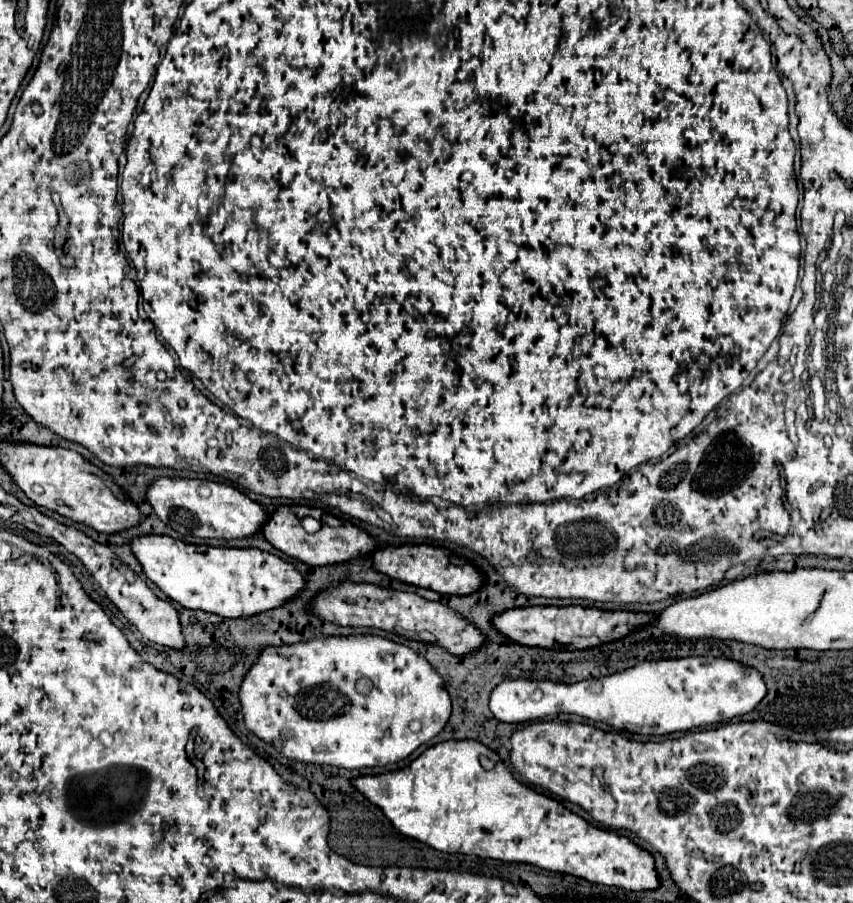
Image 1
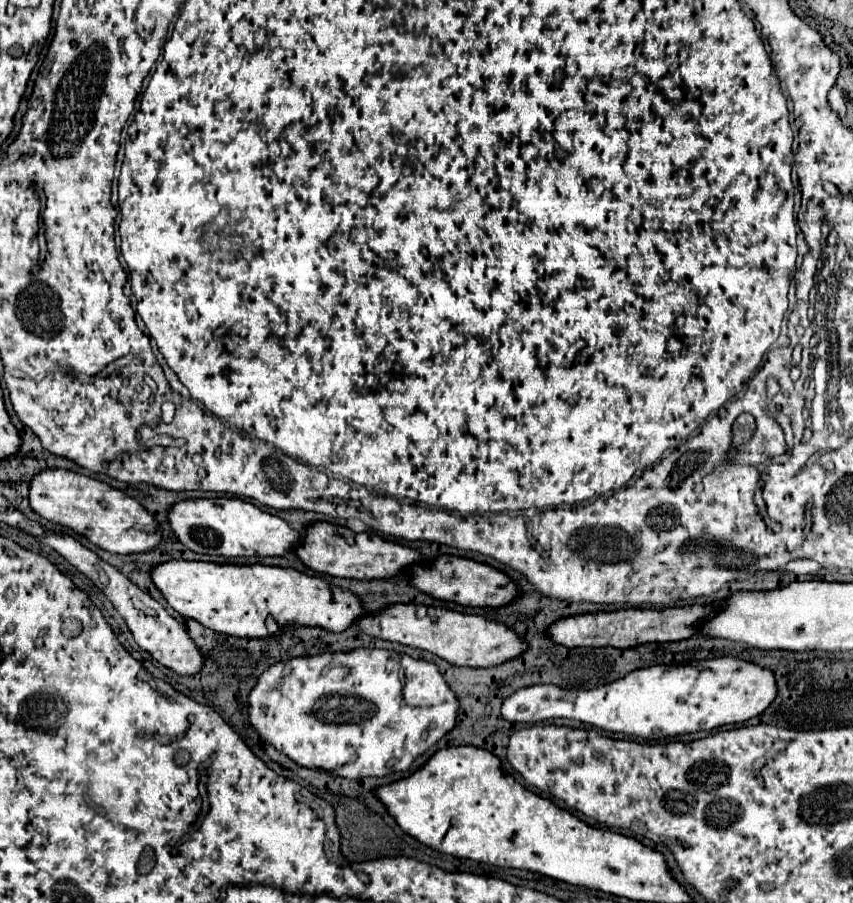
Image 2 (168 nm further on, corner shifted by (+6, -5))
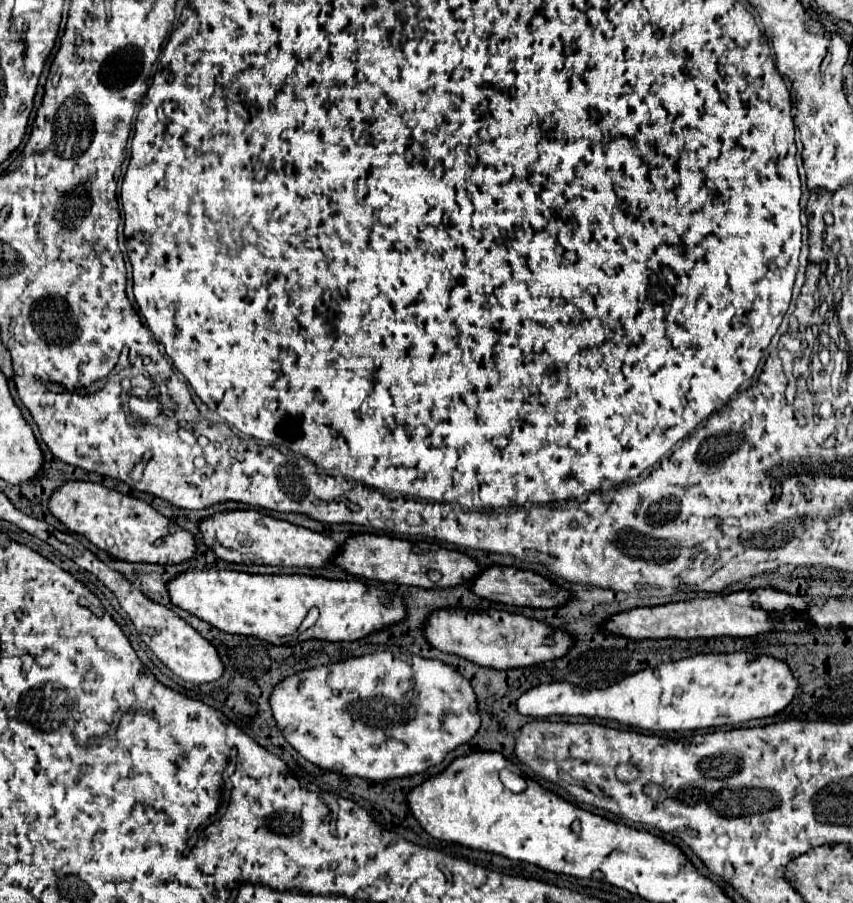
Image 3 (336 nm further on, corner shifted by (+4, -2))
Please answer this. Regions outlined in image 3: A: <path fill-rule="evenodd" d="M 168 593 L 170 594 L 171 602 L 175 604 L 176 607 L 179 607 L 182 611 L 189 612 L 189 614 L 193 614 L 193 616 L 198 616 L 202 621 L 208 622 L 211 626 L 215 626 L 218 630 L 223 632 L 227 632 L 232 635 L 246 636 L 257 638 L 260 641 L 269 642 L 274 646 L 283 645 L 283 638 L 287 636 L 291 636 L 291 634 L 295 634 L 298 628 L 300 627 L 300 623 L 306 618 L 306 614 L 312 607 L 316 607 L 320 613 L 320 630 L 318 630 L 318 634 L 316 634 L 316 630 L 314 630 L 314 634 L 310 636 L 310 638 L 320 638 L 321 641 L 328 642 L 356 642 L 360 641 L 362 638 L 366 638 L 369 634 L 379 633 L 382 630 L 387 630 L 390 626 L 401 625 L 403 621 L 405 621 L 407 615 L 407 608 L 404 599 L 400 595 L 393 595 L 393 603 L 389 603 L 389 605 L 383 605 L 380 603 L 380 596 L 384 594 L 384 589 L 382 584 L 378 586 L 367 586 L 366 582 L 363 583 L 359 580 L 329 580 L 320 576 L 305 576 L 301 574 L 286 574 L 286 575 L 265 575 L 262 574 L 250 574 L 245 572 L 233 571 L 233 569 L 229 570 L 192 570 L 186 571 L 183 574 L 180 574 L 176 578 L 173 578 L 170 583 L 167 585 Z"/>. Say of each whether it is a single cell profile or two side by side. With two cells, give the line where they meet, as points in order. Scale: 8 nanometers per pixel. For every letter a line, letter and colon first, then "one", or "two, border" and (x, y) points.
A: one

